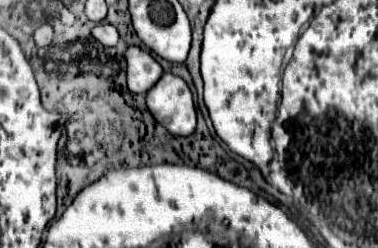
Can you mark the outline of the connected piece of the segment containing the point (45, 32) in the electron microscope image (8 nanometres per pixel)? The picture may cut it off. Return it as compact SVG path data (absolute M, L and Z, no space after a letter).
M42 23L34 33L34 45L40 49L40 47L48 47L50 43L52 43L52 25Z

